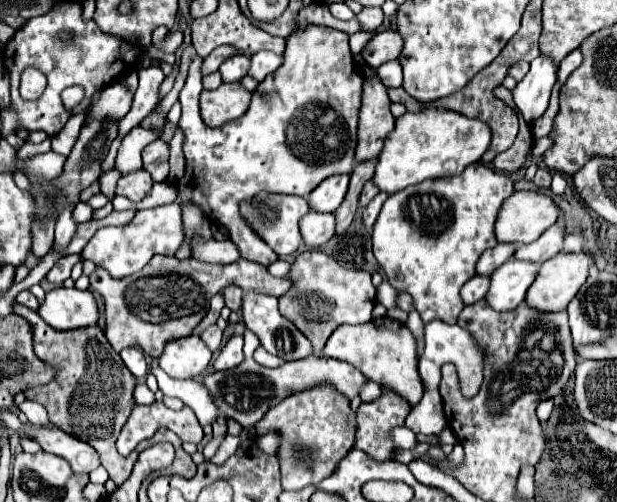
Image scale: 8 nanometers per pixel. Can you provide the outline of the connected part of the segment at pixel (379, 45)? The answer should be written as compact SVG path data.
M378 32L362 50L362 58L372 66L378 68L384 62L398 58L402 52L402 36L398 32Z

